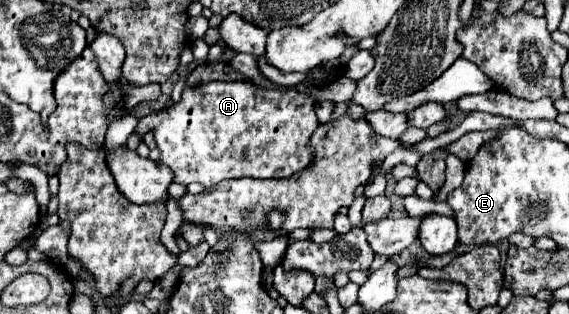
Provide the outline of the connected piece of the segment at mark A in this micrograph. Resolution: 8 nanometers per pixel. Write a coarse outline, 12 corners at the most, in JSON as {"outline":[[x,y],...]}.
{"outline":[[242,81],[138,121],[176,183],[288,179],[314,101]]}

